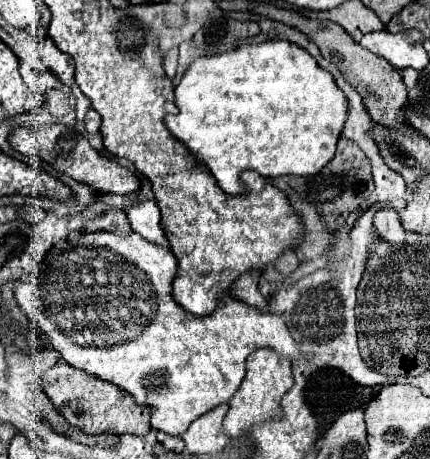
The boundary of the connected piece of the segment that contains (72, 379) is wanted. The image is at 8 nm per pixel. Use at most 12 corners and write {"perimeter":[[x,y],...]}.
{"perimeter":[[65,361],[41,387],[85,433],[145,435],[151,407]]}

